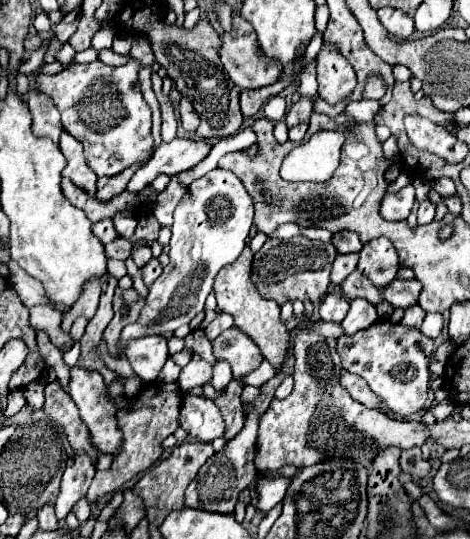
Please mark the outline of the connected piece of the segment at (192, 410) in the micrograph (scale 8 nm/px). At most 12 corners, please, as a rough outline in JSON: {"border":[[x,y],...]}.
{"border":[[185,396],[181,428],[199,442],[225,434],[217,404]]}

